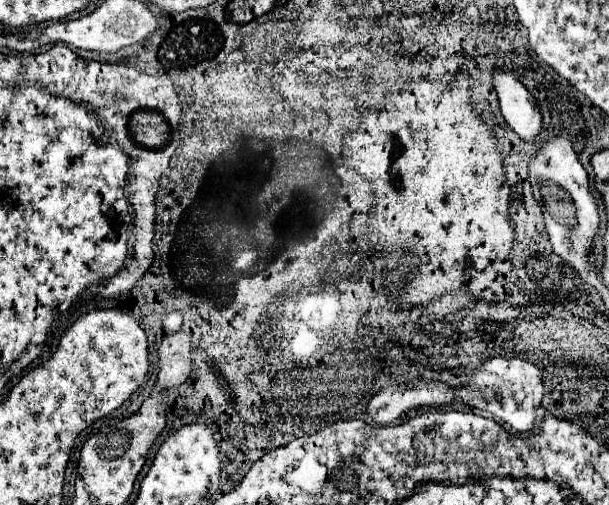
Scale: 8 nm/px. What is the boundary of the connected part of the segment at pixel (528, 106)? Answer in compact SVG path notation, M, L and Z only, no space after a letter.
M495 71L493 87L499 97L501 113L509 127L527 143L535 143L541 133L541 113L535 103L535 97L511 75Z

